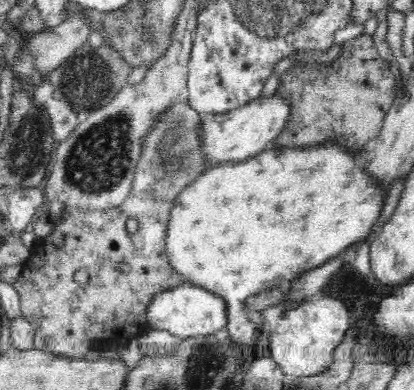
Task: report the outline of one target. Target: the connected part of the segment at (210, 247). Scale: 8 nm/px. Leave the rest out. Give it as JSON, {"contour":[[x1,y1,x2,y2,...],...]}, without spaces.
{"contour":[[328,139,323,143,297,147,280,145,274,149,266,149,258,156,248,160,224,161,217,166,211,167,196,182,186,186,182,190,182,194,178,194,178,202,174,202,174,210,170,210,170,222,166,234,166,253,168,253,171,266,185,276,187,283,202,286,226,300,228,306,227,316,229,317,226,334,229,334,230,338,236,340,239,344,250,345,257,335,257,321,247,311,248,299,264,293,266,290,290,285,292,281,302,276,302,274,308,274,313,269,322,267,332,258,340,256,344,250,363,242,369,236,372,226,381,215,380,212,382,212,386,203,389,188,382,185,382,182,378,181,378,178,370,173,369,167,366,166,367,161,364,150,354,150,345,142,340,142,337,139]]}

